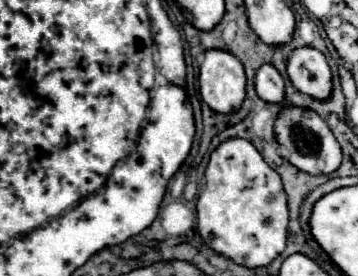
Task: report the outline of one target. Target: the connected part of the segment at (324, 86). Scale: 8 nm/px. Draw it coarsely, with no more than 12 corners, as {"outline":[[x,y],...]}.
{"outline":[[296,48],[288,58],[294,88],[324,100],[332,72],[316,48]]}

